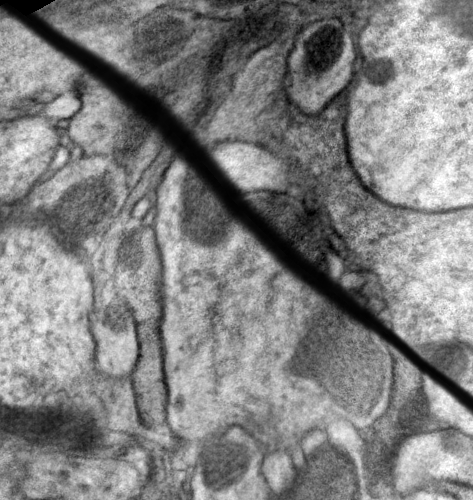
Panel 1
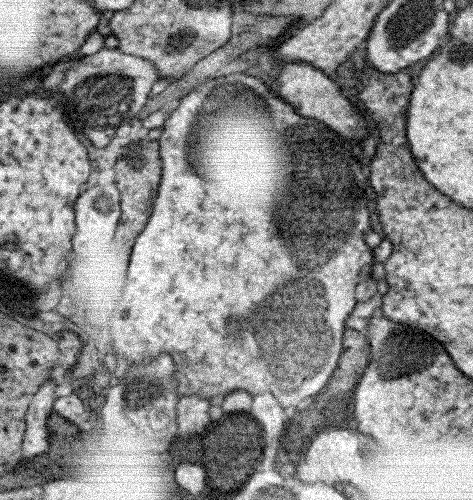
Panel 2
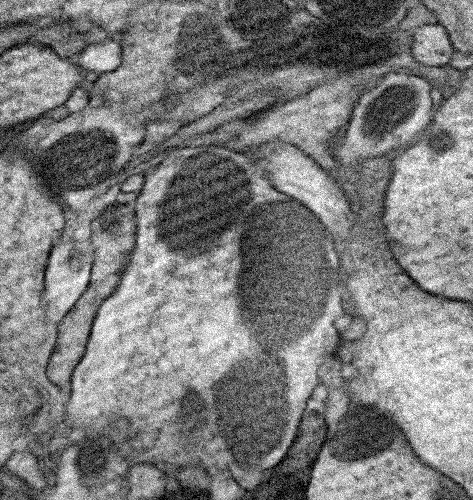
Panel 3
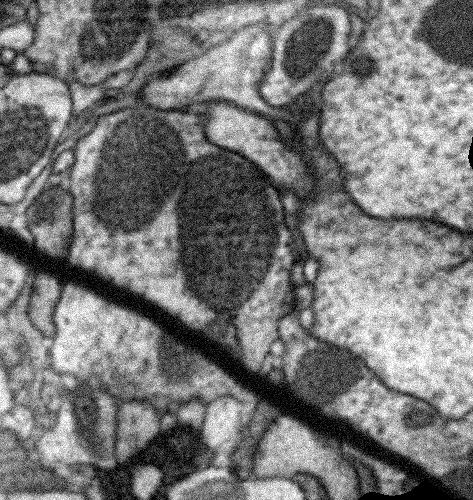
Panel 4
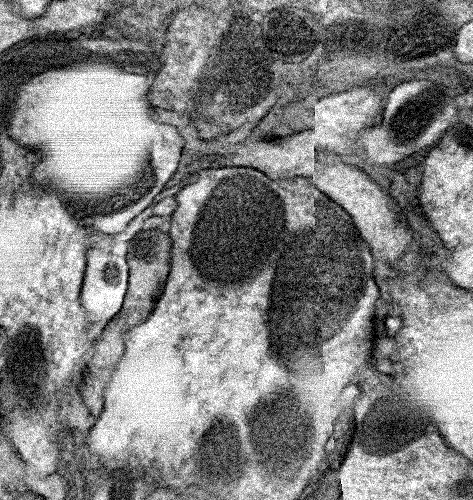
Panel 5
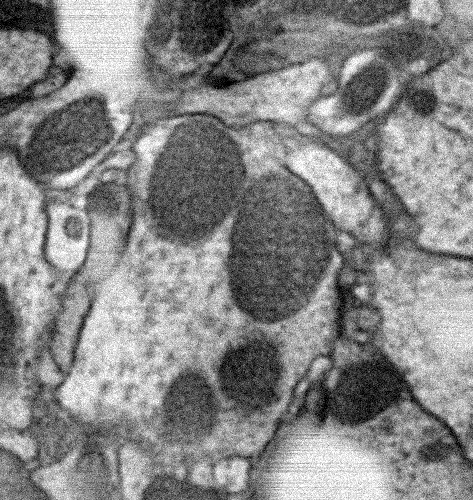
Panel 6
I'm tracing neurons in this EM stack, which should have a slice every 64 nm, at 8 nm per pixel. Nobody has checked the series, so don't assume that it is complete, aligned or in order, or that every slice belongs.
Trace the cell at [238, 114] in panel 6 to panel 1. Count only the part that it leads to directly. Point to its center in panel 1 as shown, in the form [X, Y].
[258, 82]

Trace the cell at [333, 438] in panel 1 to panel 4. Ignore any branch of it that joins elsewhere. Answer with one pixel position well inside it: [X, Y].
[222, 424]

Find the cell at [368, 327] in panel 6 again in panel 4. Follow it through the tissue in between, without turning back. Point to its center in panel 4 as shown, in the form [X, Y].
[304, 297]

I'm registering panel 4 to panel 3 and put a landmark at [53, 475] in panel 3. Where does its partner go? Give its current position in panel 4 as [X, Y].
[48, 422]

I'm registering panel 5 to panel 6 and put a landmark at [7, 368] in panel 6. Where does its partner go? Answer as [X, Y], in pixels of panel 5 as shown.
[39, 410]

